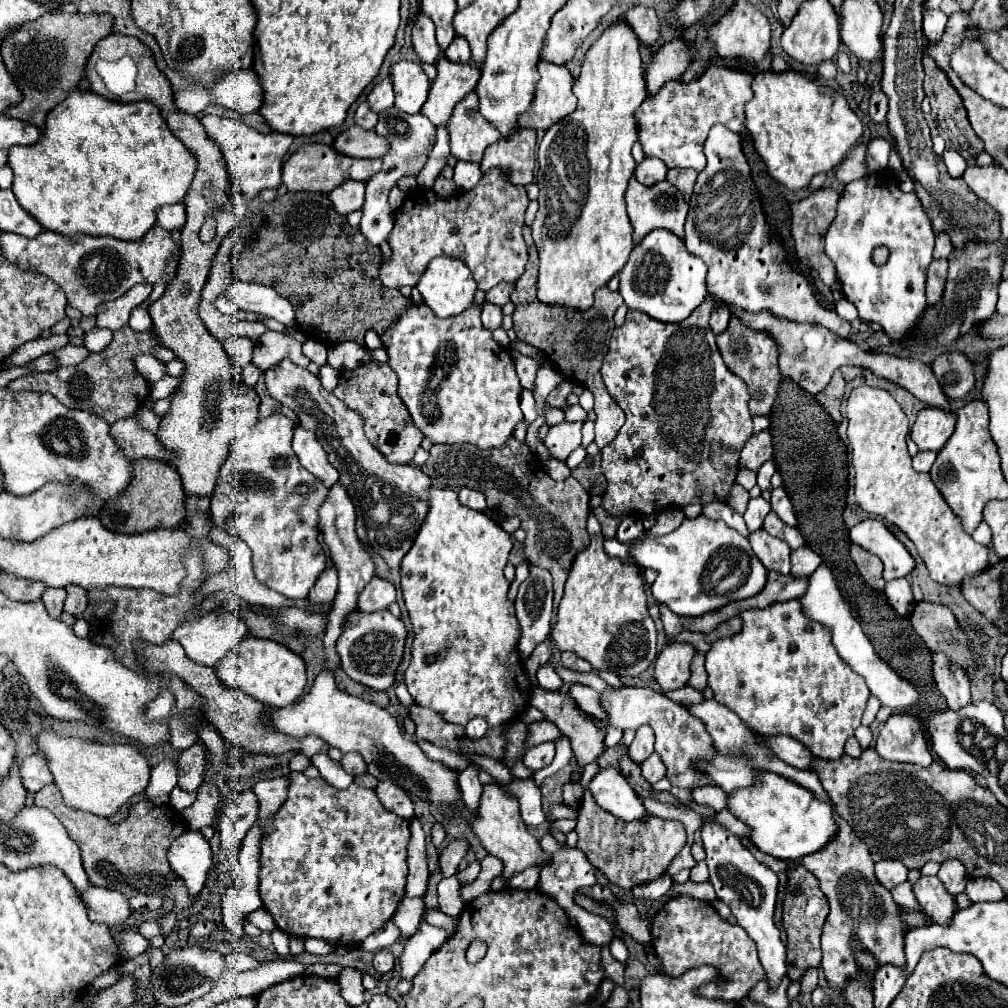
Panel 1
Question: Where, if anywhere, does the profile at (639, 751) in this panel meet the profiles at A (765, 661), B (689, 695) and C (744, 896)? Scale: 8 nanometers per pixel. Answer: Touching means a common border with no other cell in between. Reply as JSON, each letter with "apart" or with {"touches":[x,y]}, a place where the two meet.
{"A":"apart","B":"apart","C":"apart"}

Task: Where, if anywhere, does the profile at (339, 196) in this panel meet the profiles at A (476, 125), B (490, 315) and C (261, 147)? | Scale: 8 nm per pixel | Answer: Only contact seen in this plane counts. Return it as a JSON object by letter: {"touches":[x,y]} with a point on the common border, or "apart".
{"A":"apart","B":"apart","C":"apart"}

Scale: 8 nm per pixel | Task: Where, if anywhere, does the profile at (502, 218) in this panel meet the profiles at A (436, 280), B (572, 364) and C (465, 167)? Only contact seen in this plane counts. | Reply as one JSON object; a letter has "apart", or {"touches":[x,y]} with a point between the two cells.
{"A":{"touches":[453,257]},"B":{"touches":[525,266]},"C":{"touches":[473,186]}}

